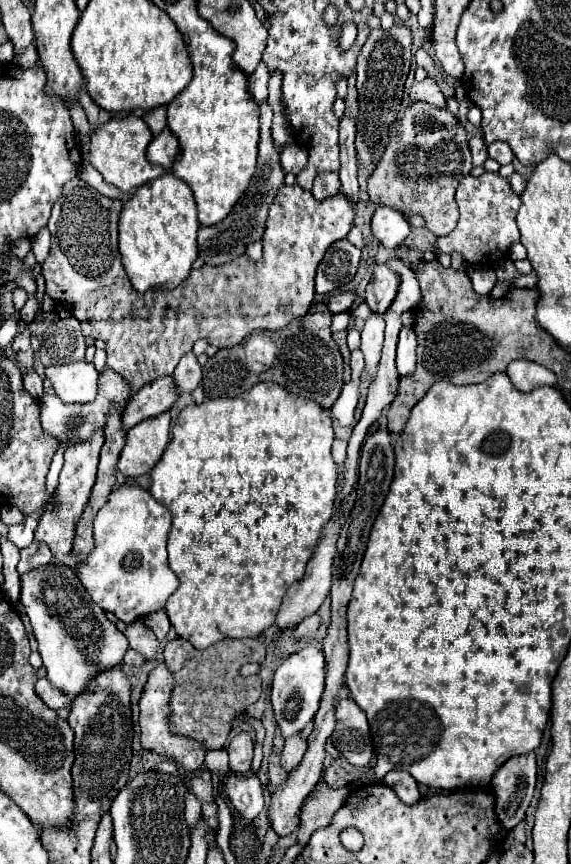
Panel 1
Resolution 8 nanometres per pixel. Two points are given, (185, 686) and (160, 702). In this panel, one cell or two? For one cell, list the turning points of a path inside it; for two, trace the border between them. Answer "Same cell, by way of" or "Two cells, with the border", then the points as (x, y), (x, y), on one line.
Two cells, with the border (165, 662), (175, 676), (174, 691), (170, 700), (172, 713), (171, 729), (182, 736), (203, 742), (209, 751)

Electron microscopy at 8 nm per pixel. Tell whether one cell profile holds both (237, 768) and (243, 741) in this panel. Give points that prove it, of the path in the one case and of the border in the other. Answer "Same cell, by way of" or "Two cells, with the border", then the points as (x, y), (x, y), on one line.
Same cell, by way of (235, 765)

